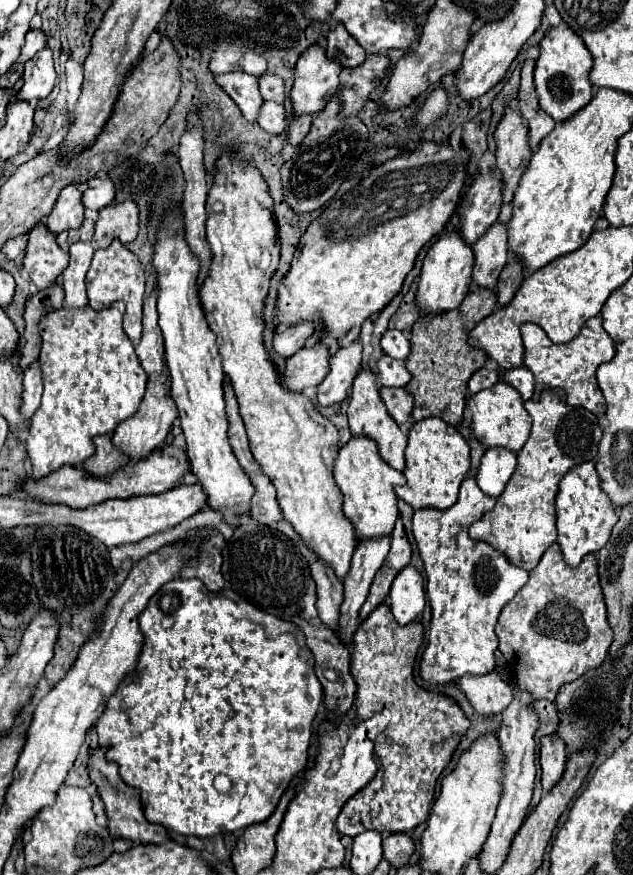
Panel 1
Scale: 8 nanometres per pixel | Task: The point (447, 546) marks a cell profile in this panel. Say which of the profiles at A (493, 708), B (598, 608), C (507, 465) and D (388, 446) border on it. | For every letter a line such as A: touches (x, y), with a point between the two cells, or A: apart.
A: touches (475, 675)
B: touches (505, 606)
C: touches (482, 490)
D: apart

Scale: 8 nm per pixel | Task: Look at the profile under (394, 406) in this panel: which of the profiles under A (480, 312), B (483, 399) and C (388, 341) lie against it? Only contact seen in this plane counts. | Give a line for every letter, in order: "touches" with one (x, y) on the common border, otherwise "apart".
A: touches (410, 401)
B: apart
C: apart

